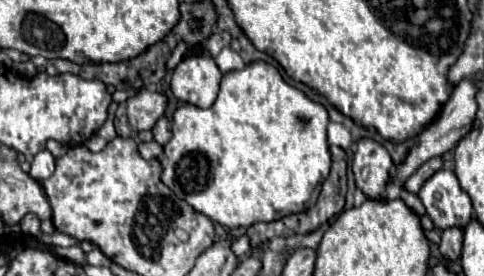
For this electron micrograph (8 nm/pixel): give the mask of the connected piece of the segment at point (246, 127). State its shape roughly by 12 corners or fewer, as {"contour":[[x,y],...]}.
{"contour":[[274,66],[174,112],[160,180],[228,230],[302,214],[324,106]]}

